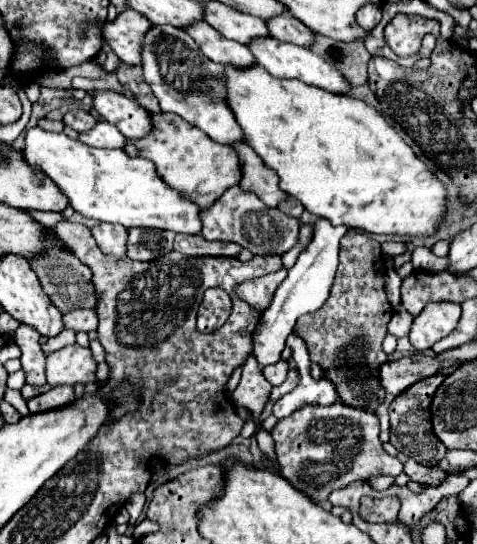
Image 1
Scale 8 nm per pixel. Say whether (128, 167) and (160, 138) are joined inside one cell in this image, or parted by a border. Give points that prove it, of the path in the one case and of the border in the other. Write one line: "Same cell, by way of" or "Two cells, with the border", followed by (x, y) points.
Two cells, with the border (124, 149), (128, 156), (151, 160), (151, 163), (156, 165), (160, 178), (170, 188), (189, 198), (192, 202), (199, 204), (201, 209)

